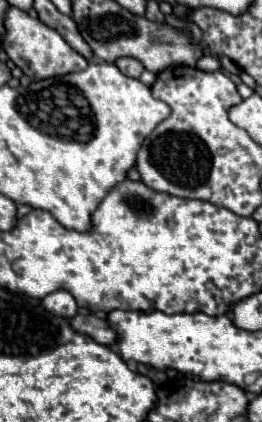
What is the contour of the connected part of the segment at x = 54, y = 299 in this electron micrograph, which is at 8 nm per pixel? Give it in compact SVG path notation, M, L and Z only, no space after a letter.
M54 291L54 293L46 295L46 297L42 299L42 305L44 305L44 309L50 311L52 315L66 317L66 319L74 317L74 315L76 315L76 309L78 309L74 297L72 297L68 291Z

